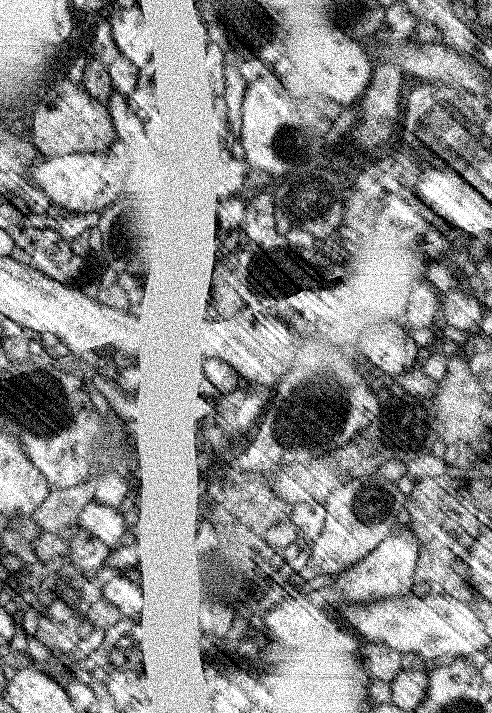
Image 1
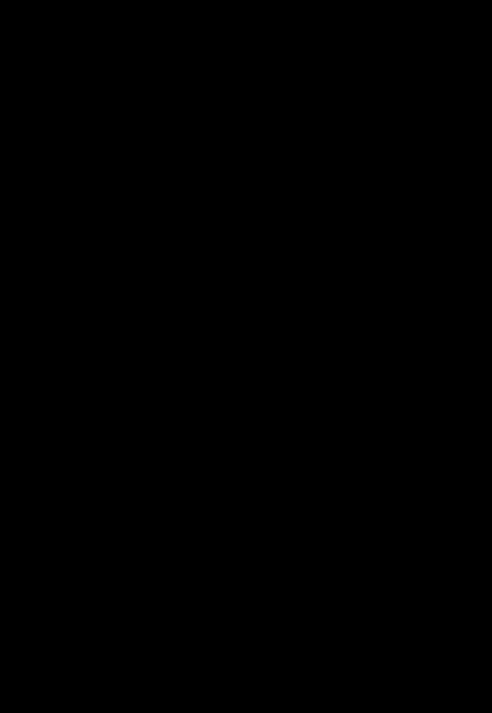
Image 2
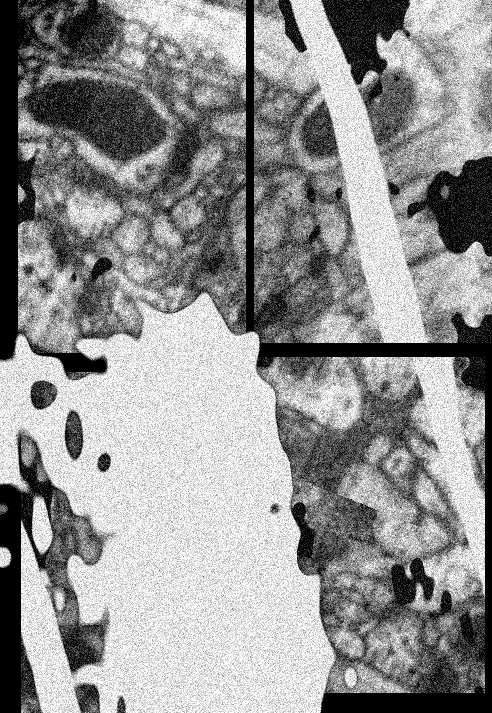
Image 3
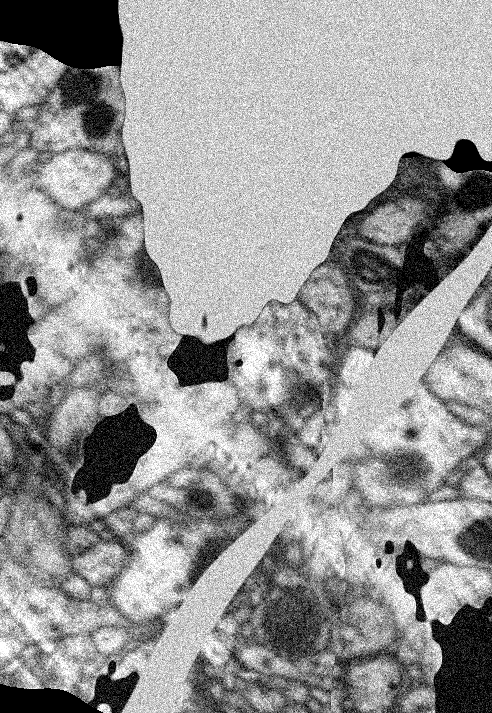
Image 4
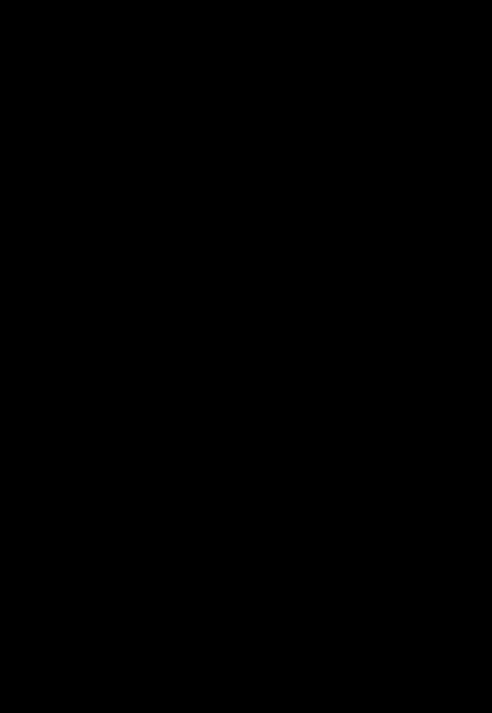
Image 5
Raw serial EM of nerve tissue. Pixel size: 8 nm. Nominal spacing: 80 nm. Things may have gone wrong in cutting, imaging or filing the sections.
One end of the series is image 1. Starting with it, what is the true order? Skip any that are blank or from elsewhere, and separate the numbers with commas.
1, 3, 4

